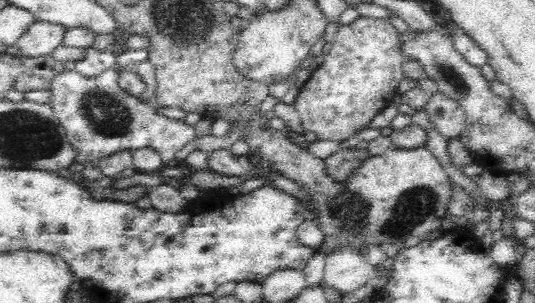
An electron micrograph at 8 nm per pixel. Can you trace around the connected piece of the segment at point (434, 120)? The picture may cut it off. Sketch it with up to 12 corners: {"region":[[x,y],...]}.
{"region":[[438,91],[423,109],[446,142],[460,138],[466,117],[458,102]]}

